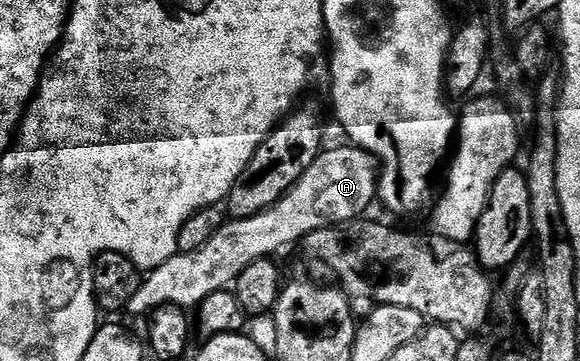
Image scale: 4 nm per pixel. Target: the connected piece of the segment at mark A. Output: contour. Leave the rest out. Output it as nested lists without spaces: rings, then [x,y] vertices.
[[[356,146],[348,147],[326,147],[315,162],[311,162],[307,174],[303,174],[275,206],[249,219],[230,219],[203,250],[178,252],[163,262],[163,266],[152,269],[142,279],[135,298],[131,298],[128,315],[148,317],[158,308],[168,307],[196,310],[211,294],[236,285],[239,274],[243,274],[251,262],[276,257],[276,252],[292,244],[300,245],[315,230],[335,228],[364,217],[373,200],[375,204],[378,199],[379,165],[370,152]]]

